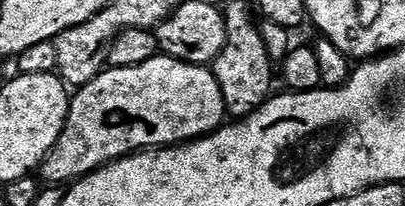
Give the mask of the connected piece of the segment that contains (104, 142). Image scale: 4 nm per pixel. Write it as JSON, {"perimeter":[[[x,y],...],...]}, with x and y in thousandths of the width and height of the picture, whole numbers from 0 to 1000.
{"perimeter":[[[407,272],[336,311],[326,330],[264,330],[175,471],[173,539],[143,694],[126,718],[114,782],[99,811],[101,879],[123,903],[173,893],[232,840],[249,806],[289,786],[294,767],[311,767],[321,748],[506,670],[551,607],[558,568],[553,466],[543,447],[543,408],[526,335],[477,320]]]}

